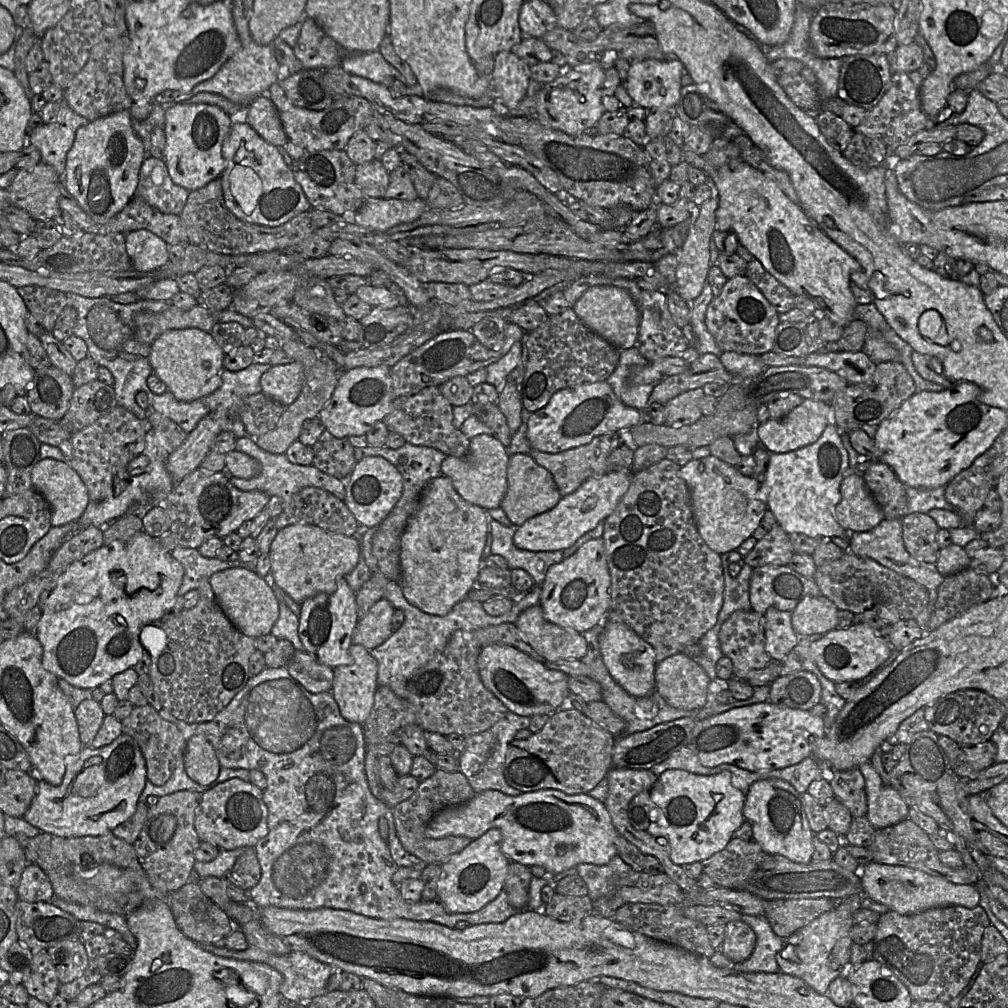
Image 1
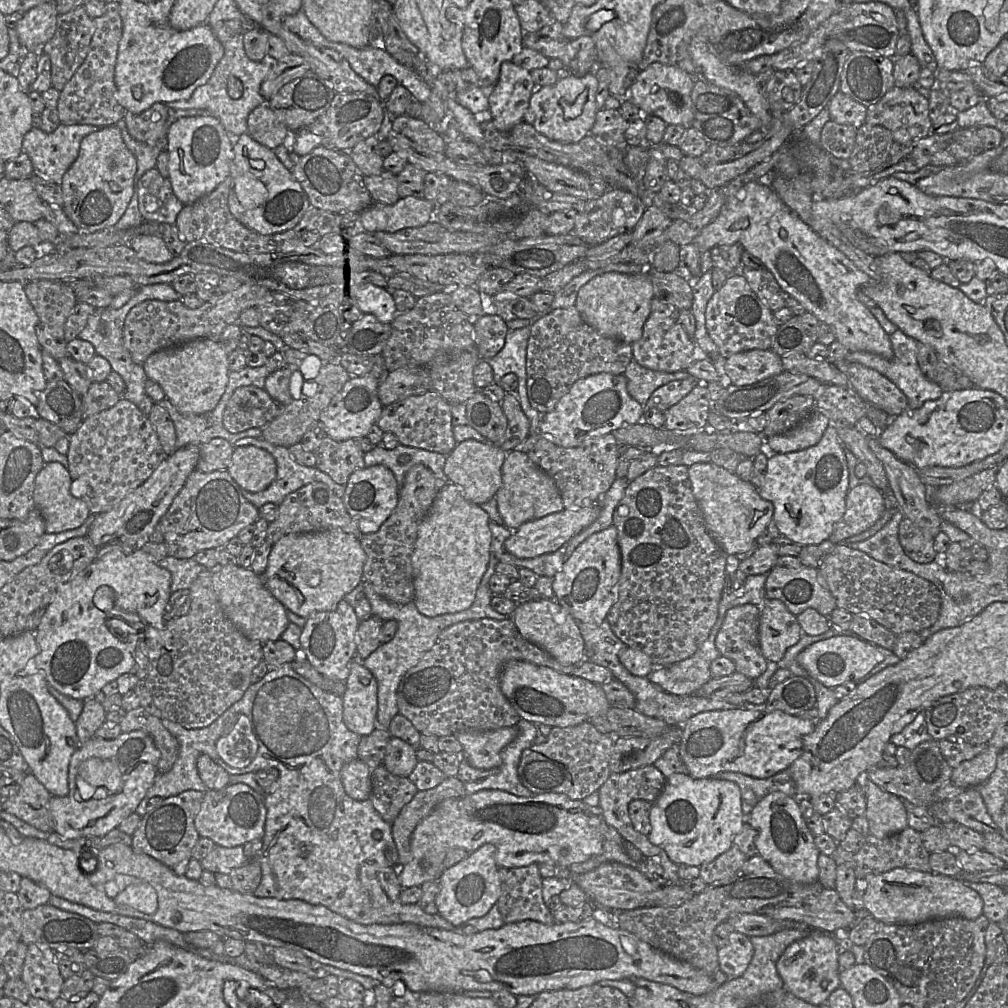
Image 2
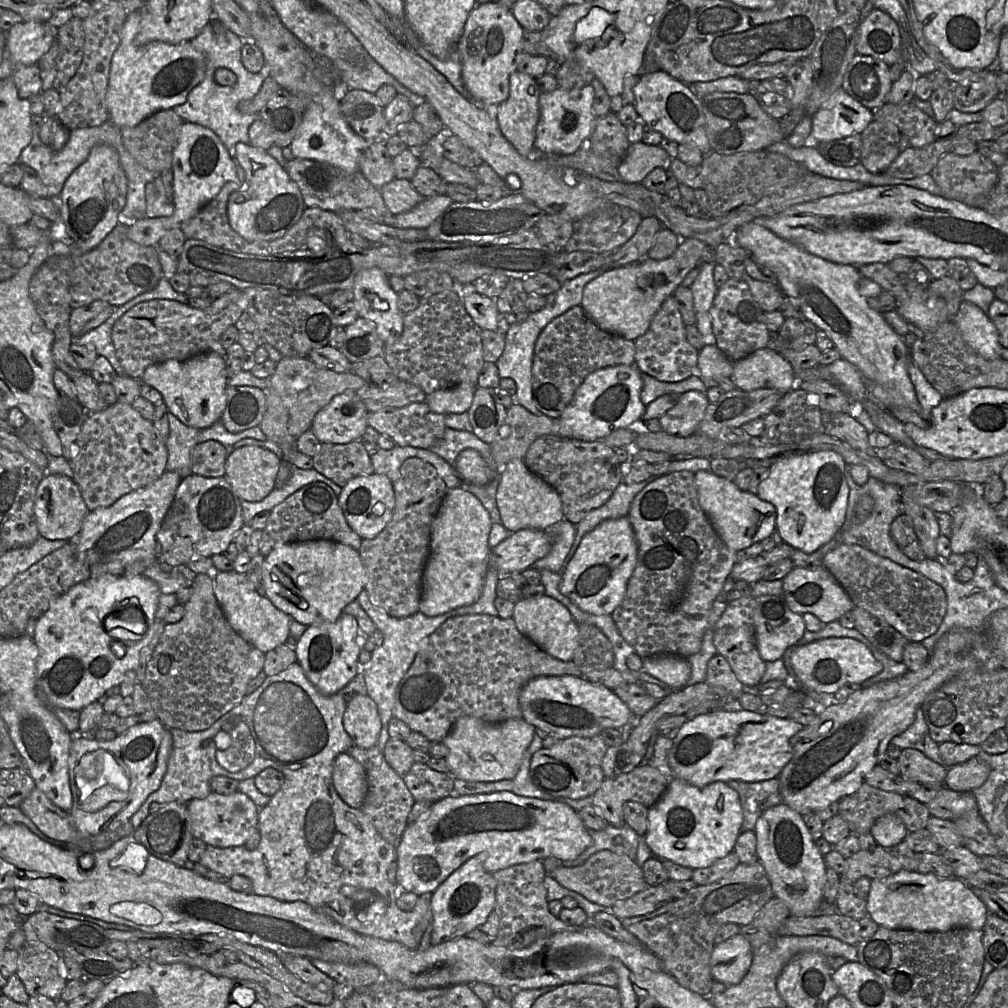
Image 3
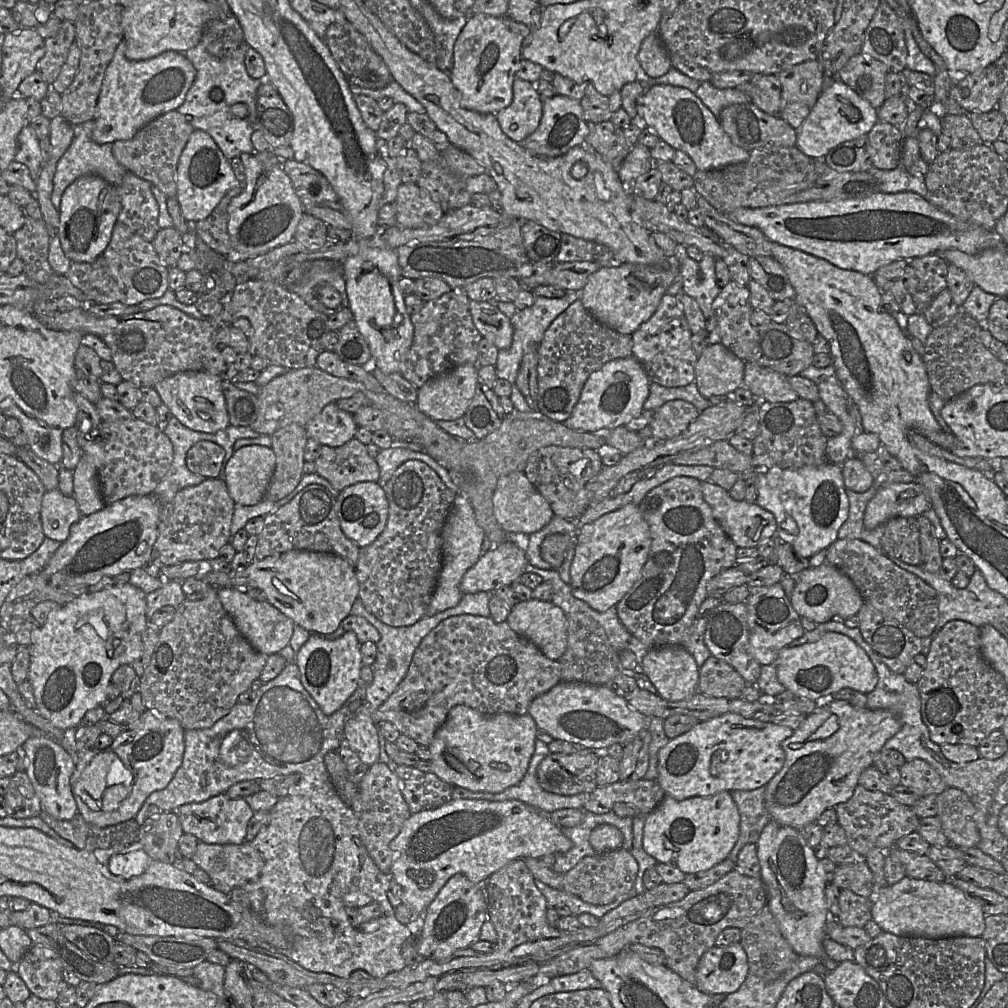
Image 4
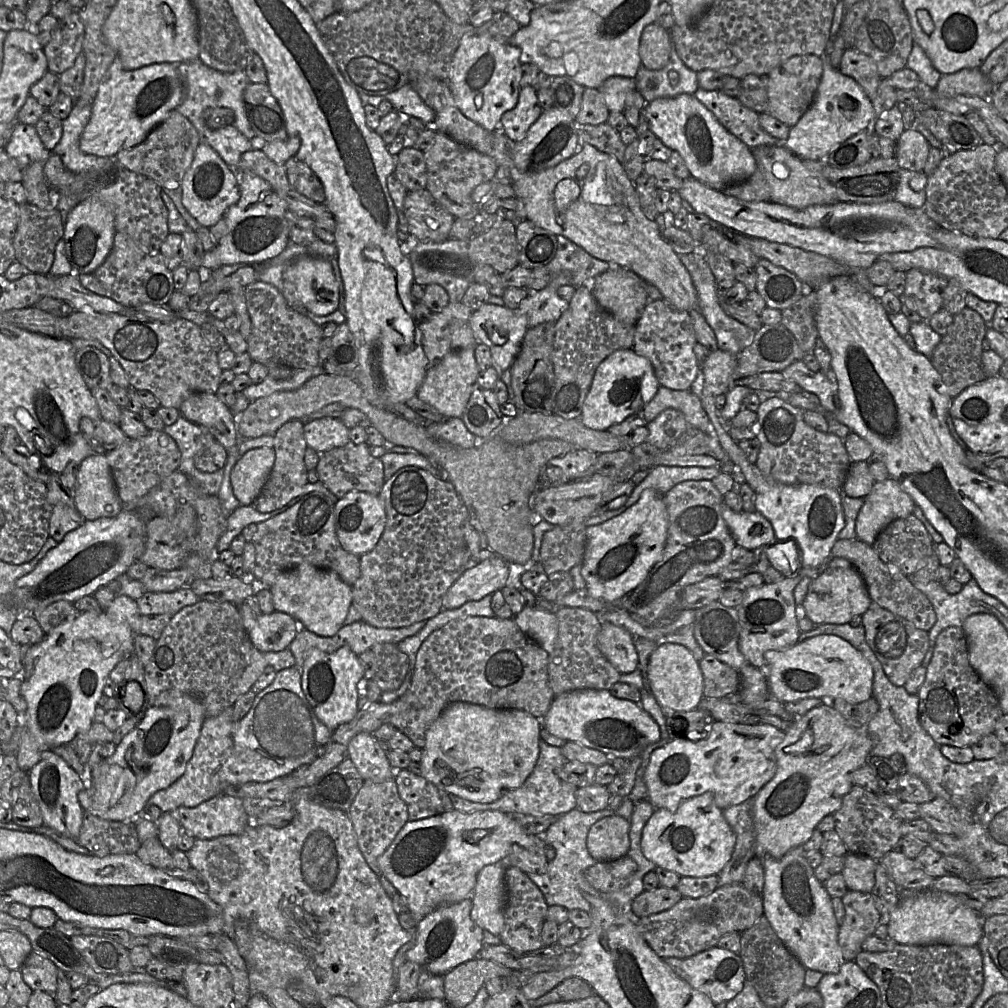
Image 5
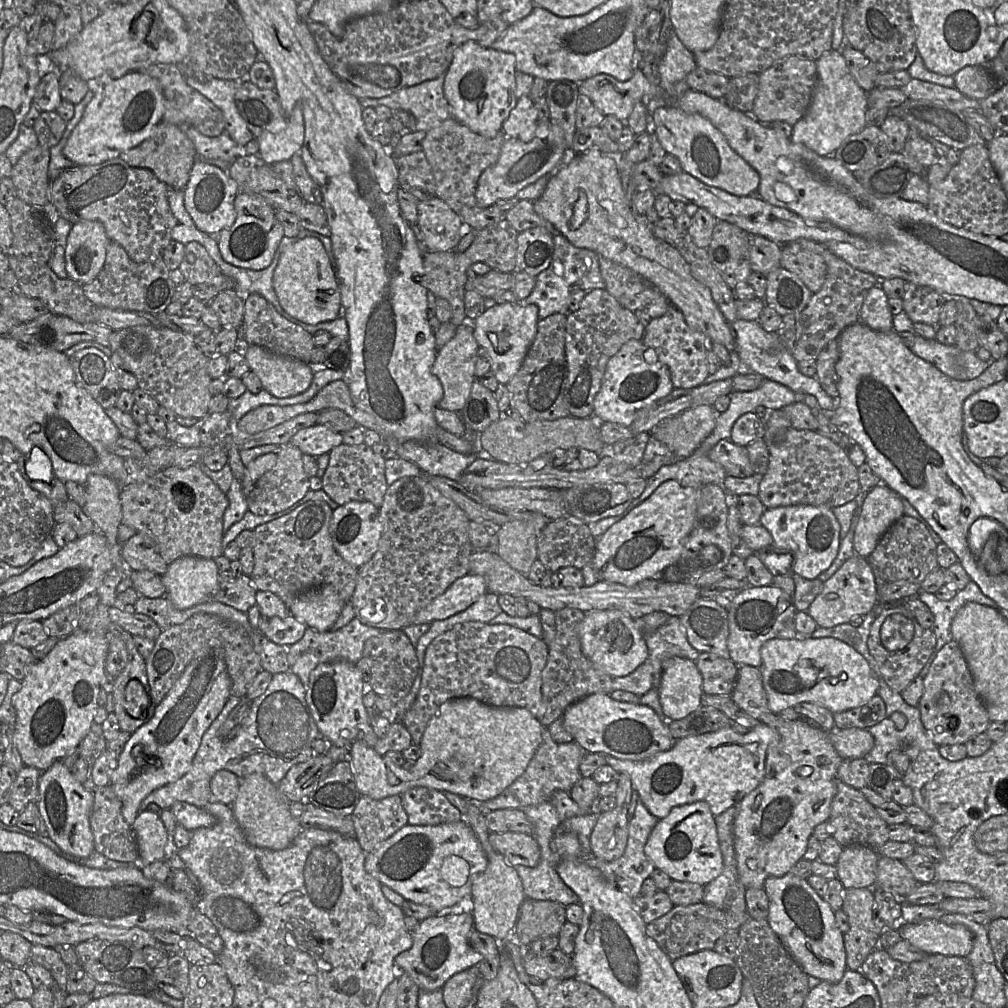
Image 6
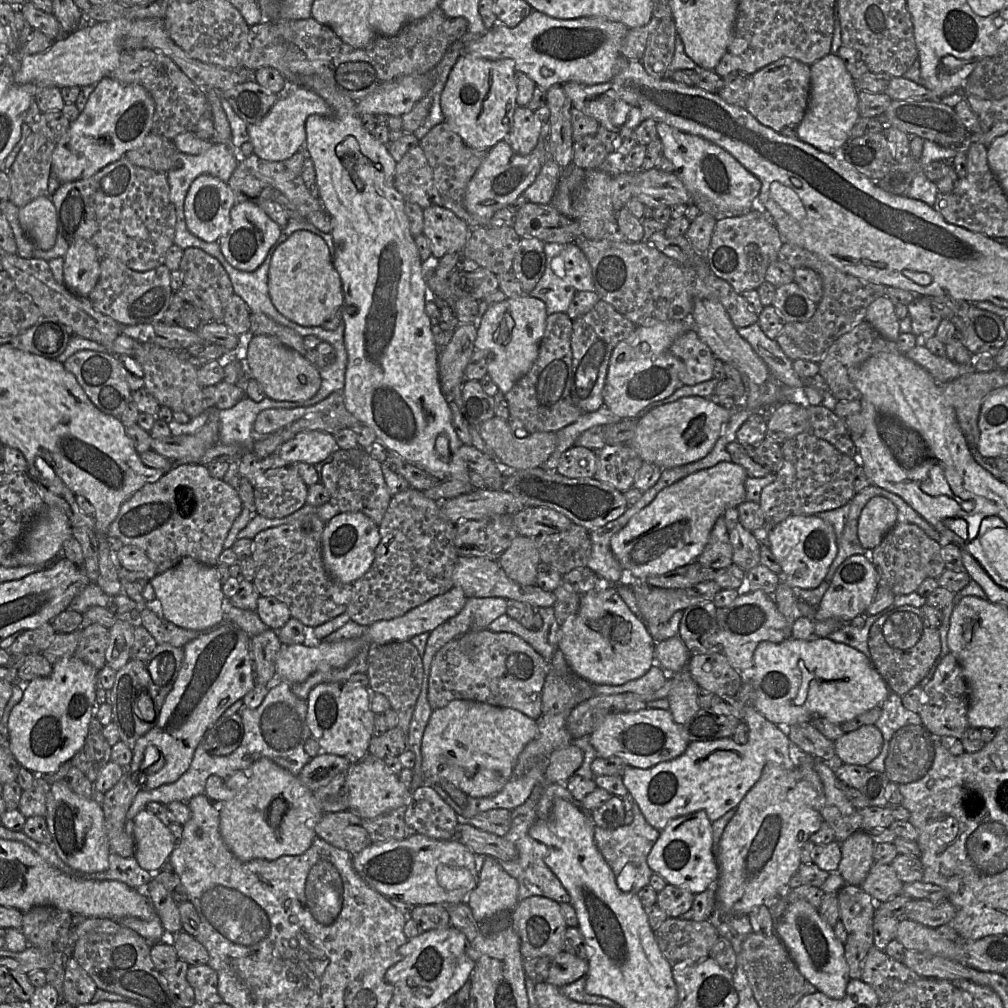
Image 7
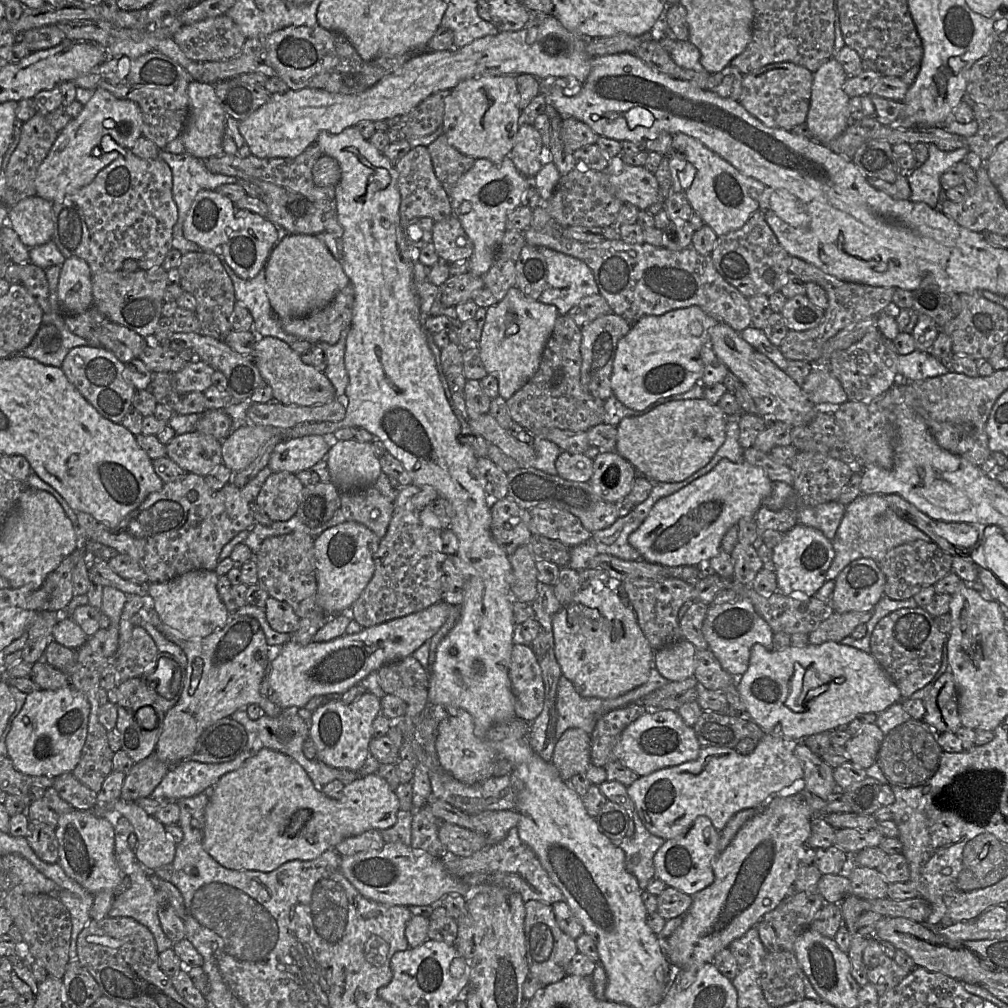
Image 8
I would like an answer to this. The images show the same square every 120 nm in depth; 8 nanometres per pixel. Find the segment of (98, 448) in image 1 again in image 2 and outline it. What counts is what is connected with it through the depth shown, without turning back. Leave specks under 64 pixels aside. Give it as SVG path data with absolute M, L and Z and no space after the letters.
M123 397L113 407L84 419L69 439L68 471L72 481L78 483L81 499L94 515L117 506L168 456L148 417Z

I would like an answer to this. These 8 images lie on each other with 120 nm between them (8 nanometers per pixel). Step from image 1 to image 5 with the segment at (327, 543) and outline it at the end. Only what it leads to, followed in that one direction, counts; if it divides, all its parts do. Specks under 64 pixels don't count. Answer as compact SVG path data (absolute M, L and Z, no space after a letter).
M308 563L282 571L269 590L276 611L289 614L299 627L324 637L334 636L339 631L352 604L352 586L343 582L336 572Z

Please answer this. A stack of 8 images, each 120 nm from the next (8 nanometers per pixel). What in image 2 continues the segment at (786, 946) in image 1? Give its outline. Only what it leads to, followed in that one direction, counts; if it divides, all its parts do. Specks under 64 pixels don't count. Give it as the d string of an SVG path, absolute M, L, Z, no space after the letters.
M812 930L804 938L794 941L777 961L777 971L784 989L807 1003L822 1005L830 994L841 986L839 954L840 944L833 933Z

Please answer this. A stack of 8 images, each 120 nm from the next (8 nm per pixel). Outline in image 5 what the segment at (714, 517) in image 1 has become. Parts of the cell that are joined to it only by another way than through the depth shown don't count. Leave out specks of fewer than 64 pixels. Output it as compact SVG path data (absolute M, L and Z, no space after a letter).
M724 503L722 516L738 546L753 551L777 541L772 524L758 511L734 512Z

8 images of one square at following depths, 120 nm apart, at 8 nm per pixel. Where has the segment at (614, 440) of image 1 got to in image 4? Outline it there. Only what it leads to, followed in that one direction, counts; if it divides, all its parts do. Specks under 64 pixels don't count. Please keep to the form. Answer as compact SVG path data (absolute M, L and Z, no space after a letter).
M545 446L528 458L524 473L529 481L549 502L554 515L575 520L589 507L587 482L603 468L602 457L597 450L587 447Z

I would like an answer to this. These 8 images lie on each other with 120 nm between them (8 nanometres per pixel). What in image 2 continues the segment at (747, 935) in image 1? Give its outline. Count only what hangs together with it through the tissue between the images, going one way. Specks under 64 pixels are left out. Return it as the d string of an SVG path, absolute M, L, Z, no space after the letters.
M737 931L730 933L726 945L718 948L719 969L728 979L741 976L748 968L754 955L749 936Z

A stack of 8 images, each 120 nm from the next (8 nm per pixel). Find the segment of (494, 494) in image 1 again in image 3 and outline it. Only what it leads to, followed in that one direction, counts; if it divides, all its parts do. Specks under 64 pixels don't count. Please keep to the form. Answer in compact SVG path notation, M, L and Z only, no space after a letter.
M467 448L460 452L454 464L454 470L462 482L485 485L496 477L482 455L475 449Z

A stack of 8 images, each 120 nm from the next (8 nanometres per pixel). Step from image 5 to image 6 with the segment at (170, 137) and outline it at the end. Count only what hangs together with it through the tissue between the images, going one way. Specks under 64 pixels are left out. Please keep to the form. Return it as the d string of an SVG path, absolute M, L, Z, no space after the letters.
M161 121L148 139L138 146L121 153L119 158L131 167L150 170L169 188L183 190L187 185L198 155L194 144L179 126Z

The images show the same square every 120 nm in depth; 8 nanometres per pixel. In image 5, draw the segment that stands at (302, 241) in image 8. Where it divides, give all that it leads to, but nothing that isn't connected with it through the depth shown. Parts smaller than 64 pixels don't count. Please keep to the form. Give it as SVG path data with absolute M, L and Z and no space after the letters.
M311 256L293 259L283 280L295 299L313 314L326 316L337 310L339 290L330 261Z

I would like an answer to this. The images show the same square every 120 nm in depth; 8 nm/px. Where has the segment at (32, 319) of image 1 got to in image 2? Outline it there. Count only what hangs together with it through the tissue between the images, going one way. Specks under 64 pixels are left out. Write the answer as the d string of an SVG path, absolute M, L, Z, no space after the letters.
M39 280L26 283L24 290L38 316L36 336L42 350L49 353L57 361L70 356L64 338L64 326L77 303L73 289L61 280Z

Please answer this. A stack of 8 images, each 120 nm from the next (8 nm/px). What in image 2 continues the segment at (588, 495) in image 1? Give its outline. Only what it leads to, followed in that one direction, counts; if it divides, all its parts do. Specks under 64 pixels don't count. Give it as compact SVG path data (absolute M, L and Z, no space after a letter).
M593 503L580 509L563 509L544 517L527 521L504 542L505 549L518 558L533 558L542 554L551 553L559 549L568 540L581 530L593 523L600 513L599 503Z

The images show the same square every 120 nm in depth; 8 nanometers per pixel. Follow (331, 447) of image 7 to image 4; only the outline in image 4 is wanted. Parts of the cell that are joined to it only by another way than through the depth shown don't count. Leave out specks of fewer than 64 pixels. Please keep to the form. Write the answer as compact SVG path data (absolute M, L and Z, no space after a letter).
M331 402L323 408L321 413L310 420L304 428L307 437L313 438L321 446L339 447L355 437L358 426L351 413L341 410L336 402Z

